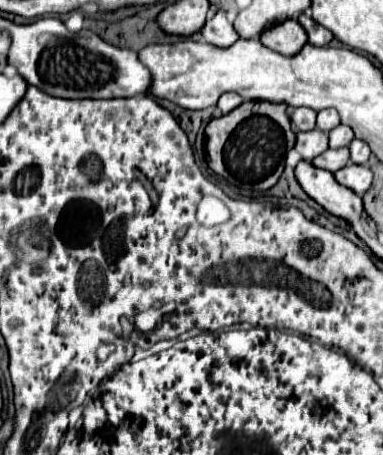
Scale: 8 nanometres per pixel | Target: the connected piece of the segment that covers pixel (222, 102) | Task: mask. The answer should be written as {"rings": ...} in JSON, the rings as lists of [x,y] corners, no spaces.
{"rings":[[[224,93],[220,99],[218,99],[218,107],[222,109],[222,113],[228,113],[232,109],[236,109],[244,99],[236,93]]]}

